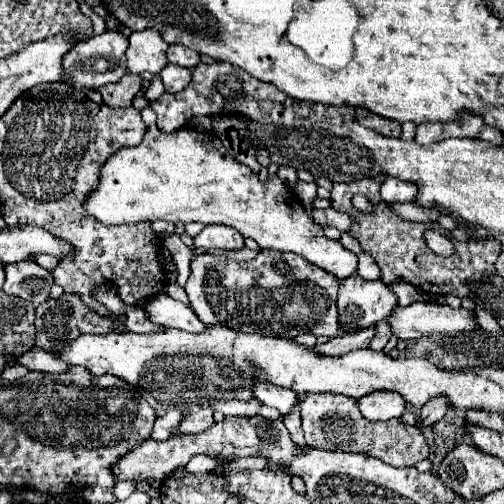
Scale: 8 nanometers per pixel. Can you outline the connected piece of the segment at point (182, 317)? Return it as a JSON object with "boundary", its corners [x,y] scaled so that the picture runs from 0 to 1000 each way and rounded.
{"boundary":[[[313,583],[286,615],[294,619],[302,639],[325,643],[333,651],[353,651],[353,655],[389,659],[389,663],[413,651],[405,639],[397,639],[397,631],[373,607],[349,599],[329,583]]]}

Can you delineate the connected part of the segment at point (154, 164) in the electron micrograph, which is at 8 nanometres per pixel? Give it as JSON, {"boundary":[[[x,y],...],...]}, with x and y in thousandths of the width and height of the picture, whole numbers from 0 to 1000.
{"boundary":[[[310,246],[294,250],[286,278],[274,290],[242,294],[222,306],[198,333],[194,369],[175,385],[167,401],[167,425],[187,429],[202,444],[278,444],[278,440],[401,440],[401,444],[448,444],[480,460],[484,472],[500,472],[516,492],[540,492],[552,500],[583,500],[611,520],[635,528],[639,536],[663,544],[671,556],[687,556],[706,544],[710,508],[679,488],[675,476],[655,476],[643,468],[643,456],[619,440],[603,421],[595,397],[579,377],[567,373],[552,349],[532,357],[512,357],[512,349],[472,321],[444,294],[440,278],[429,266],[397,266],[381,254],[357,254],[341,266],[321,262]]]}

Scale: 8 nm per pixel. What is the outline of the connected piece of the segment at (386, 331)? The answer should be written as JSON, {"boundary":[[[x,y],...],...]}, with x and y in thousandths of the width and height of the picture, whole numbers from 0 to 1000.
{"boundary":[[[770,631],[766,635],[754,635],[754,639],[746,639],[746,663],[742,663],[742,671],[738,671],[738,679],[734,679],[734,690],[738,694],[758,694],[762,687],[766,687],[766,679],[774,675],[774,667],[778,667],[778,655],[774,655],[774,643],[770,643]]]}

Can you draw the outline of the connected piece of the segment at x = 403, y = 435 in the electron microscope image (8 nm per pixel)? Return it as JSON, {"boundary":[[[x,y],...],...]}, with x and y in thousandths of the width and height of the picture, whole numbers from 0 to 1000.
{"boundary":[[[611,782],[599,794],[599,849],[603,849],[603,869],[611,885],[635,889],[635,893],[675,893],[675,897],[710,897],[710,901],[730,901],[742,905],[774,925],[821,925],[829,913],[849,909],[849,877],[841,857],[829,845],[810,845],[794,829],[778,829],[766,837],[750,833],[726,833],[714,813],[710,813],[710,794],[690,790],[683,782]]]}

